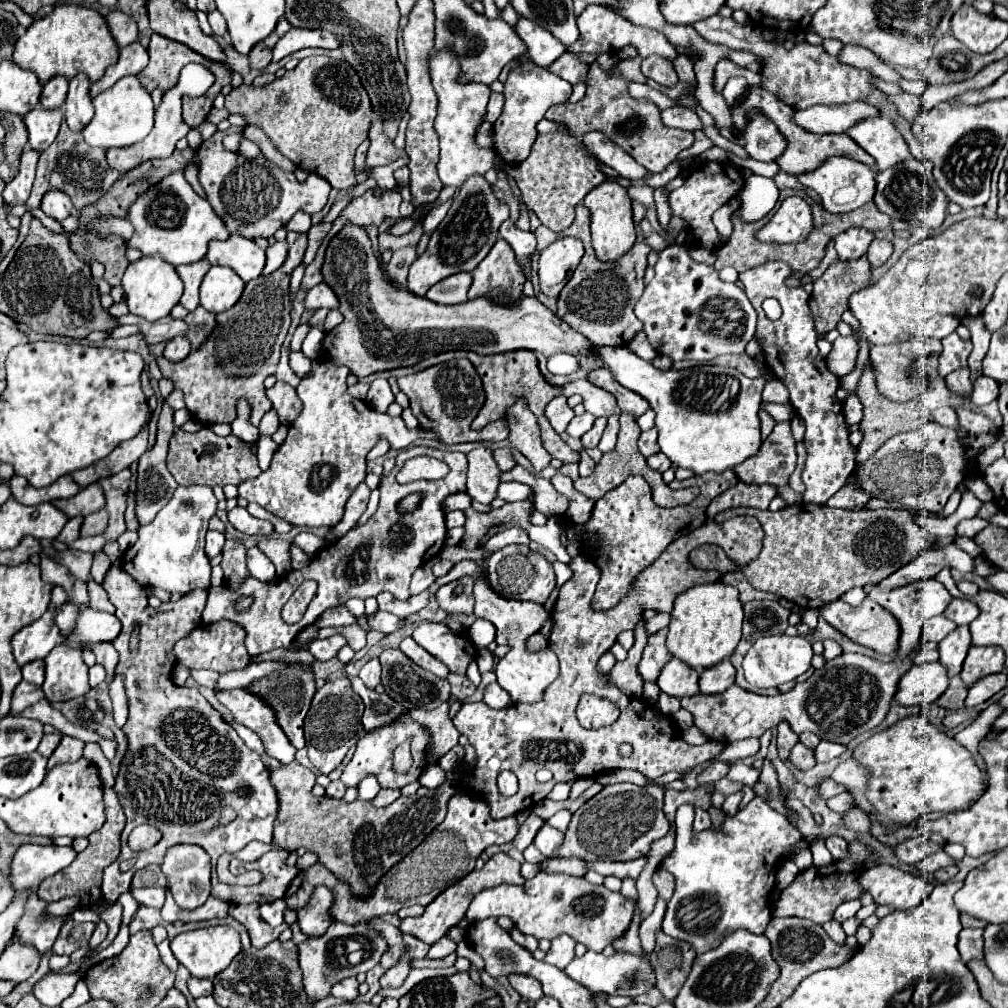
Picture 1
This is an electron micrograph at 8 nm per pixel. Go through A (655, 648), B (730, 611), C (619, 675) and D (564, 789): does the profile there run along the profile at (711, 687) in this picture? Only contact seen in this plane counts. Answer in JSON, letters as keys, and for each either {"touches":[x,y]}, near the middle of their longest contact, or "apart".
{"A":"apart","B":{"touches":[713,665]},"C":"apart","D":"apart"}

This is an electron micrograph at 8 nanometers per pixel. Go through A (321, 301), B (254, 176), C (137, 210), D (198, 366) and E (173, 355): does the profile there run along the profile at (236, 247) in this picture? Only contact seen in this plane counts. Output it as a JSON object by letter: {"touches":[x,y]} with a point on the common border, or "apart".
{"A":"apart","B":{"touches":[243,236]},"C":{"touches":[213,240]},"D":{"touches":[253,279]},"E":"apart"}

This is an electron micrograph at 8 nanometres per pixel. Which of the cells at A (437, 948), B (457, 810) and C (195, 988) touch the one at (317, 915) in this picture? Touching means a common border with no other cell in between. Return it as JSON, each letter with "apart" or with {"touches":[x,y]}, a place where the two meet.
{"A":"apart","B":{"touches":[313,892]},"C":"apart"}

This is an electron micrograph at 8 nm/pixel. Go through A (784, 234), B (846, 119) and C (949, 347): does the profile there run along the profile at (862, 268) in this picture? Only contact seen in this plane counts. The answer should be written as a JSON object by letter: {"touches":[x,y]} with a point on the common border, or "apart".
{"A":"apart","B":"apart","C":"apart"}

